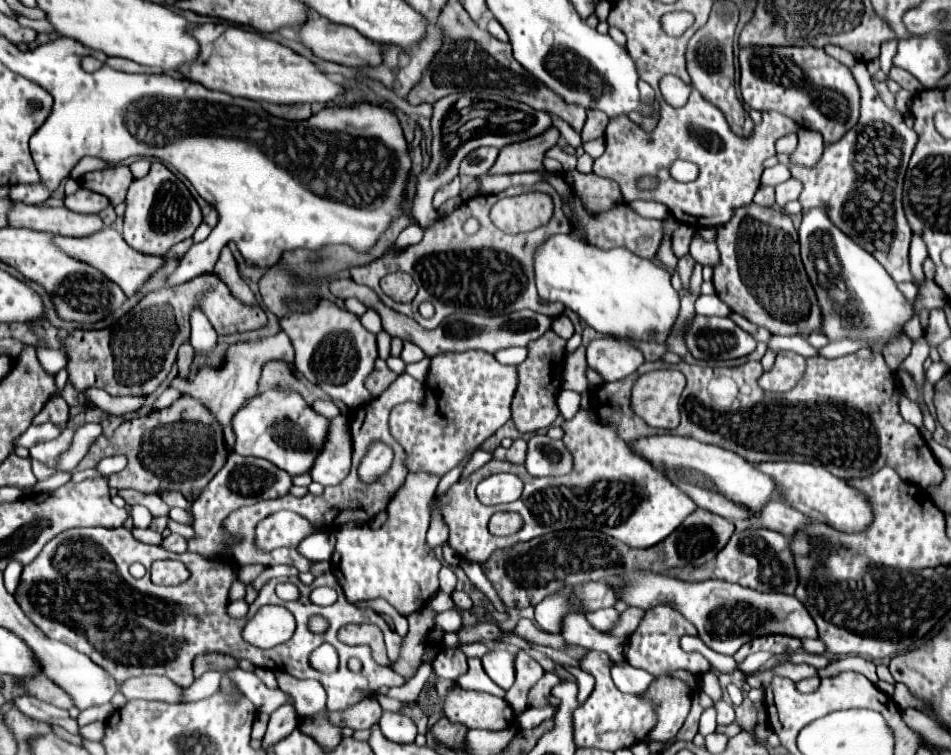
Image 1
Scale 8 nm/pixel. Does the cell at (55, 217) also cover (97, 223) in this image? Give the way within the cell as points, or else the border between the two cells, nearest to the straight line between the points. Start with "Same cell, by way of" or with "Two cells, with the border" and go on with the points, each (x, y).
Same cell, by way of (75, 226)

